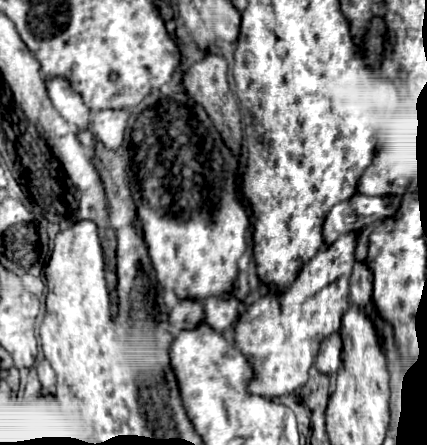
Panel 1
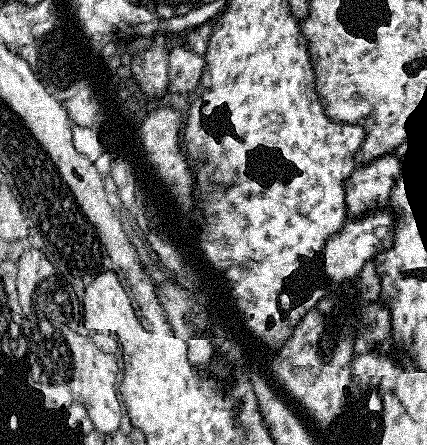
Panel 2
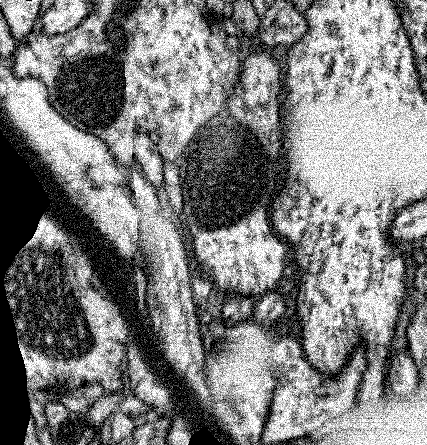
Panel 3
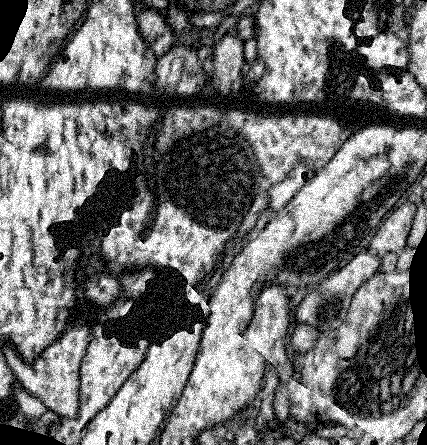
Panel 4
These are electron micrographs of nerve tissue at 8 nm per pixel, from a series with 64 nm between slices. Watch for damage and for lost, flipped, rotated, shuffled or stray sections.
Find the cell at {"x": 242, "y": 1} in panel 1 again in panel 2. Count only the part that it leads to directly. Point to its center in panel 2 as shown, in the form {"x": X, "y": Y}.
{"x": 197, "y": 38}

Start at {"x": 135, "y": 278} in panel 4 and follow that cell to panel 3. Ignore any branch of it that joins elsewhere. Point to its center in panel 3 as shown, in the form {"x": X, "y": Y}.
{"x": 237, "y": 310}

